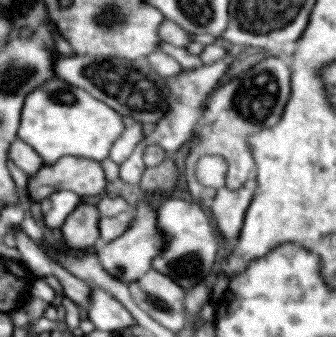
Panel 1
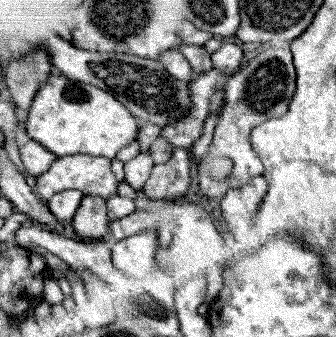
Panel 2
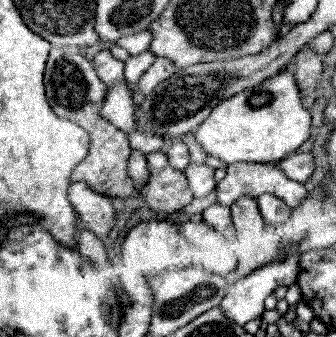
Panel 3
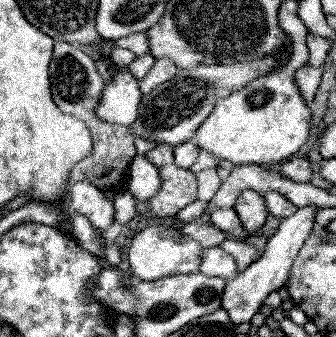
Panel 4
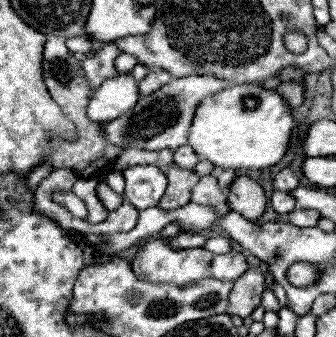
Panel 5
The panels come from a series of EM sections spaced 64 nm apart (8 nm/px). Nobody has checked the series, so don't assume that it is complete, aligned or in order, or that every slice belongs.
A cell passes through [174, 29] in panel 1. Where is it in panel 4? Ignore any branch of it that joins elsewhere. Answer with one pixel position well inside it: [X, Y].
[139, 43]

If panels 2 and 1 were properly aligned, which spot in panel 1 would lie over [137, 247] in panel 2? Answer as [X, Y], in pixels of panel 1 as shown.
[129, 250]

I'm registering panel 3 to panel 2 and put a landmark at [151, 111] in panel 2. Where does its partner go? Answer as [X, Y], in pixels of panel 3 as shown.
[187, 115]

